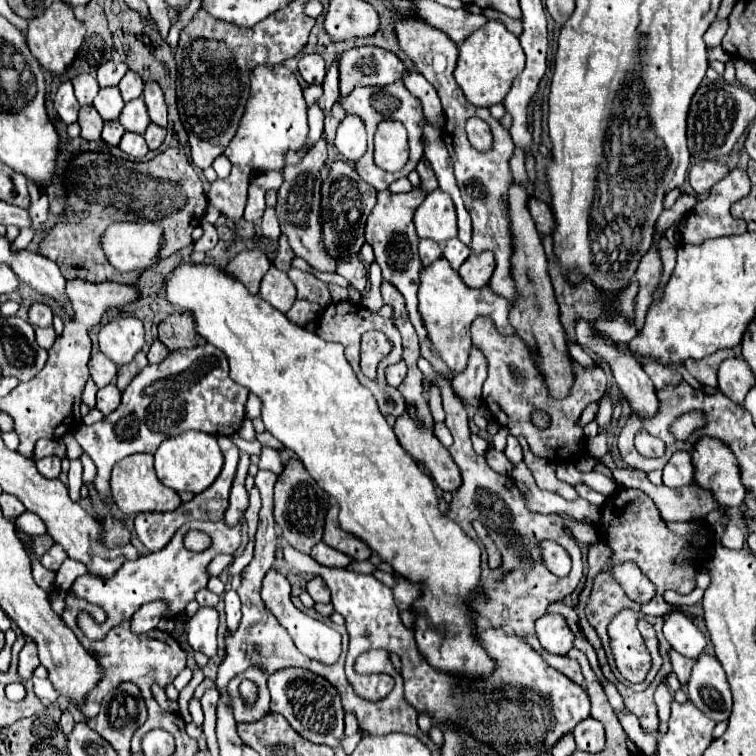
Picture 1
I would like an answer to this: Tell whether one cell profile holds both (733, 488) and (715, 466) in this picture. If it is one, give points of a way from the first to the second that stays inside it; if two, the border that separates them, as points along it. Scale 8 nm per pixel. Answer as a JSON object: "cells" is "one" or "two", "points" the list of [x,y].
{"cells":"one","points":[[732,472]]}

